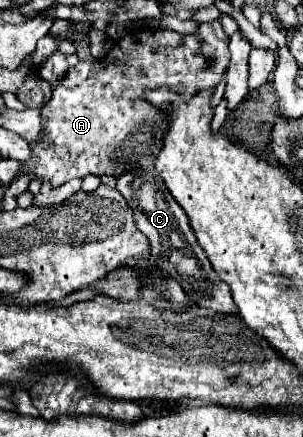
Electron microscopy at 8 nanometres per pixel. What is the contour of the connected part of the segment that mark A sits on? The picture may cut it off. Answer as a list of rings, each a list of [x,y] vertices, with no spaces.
[[[212,20],[198,24],[198,30],[194,34],[178,34],[172,30],[144,30],[140,34],[126,36],[118,42],[118,62],[116,62],[116,52],[110,54],[112,58],[106,56],[102,60],[92,60],[92,62],[80,60],[76,66],[68,70],[68,76],[56,86],[54,100],[42,106],[40,142],[36,142],[36,146],[32,148],[30,158],[22,162],[18,176],[26,174],[32,180],[50,182],[56,188],[72,178],[86,178],[88,174],[118,178],[124,172],[152,166],[156,154],[164,144],[164,134],[168,132],[168,116],[160,108],[152,106],[146,100],[144,92],[148,88],[156,90],[164,86],[164,88],[172,88],[188,102],[200,90],[214,90],[220,84],[230,64],[228,40],[230,38],[222,30],[220,20]]]

